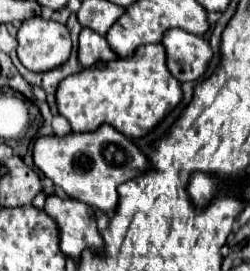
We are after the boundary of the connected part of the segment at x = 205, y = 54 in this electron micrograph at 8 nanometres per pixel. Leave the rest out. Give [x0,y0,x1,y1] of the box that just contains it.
[162,29,212,83]

